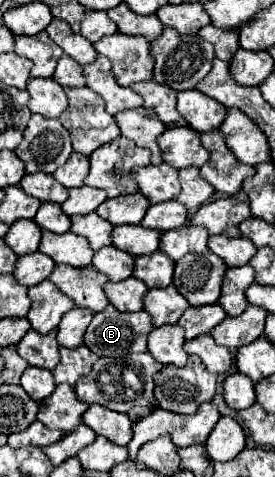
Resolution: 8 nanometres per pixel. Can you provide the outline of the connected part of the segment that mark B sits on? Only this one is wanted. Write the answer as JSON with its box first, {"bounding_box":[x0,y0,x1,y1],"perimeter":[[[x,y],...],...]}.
{"bounding_box":[84,304,152,358],"perimeter":[[[108,304],[102,312],[94,314],[94,320],[90,322],[86,334],[84,334],[84,344],[96,354],[96,356],[110,356],[110,358],[120,358],[128,356],[134,352],[146,352],[146,338],[152,330],[152,320],[150,314],[144,310],[132,312],[132,314],[122,314]]]}

